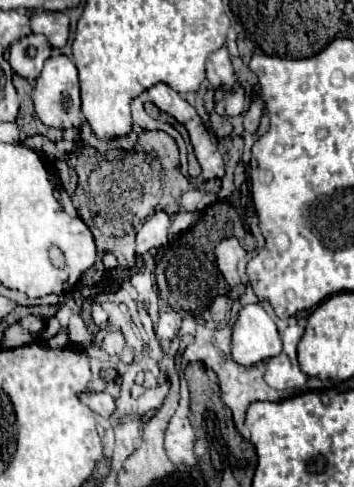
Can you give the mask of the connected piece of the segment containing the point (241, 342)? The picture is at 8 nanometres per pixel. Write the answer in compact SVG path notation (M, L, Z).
M246 305L234 323L232 357L244 367L276 357L282 351L276 323L260 305Z

